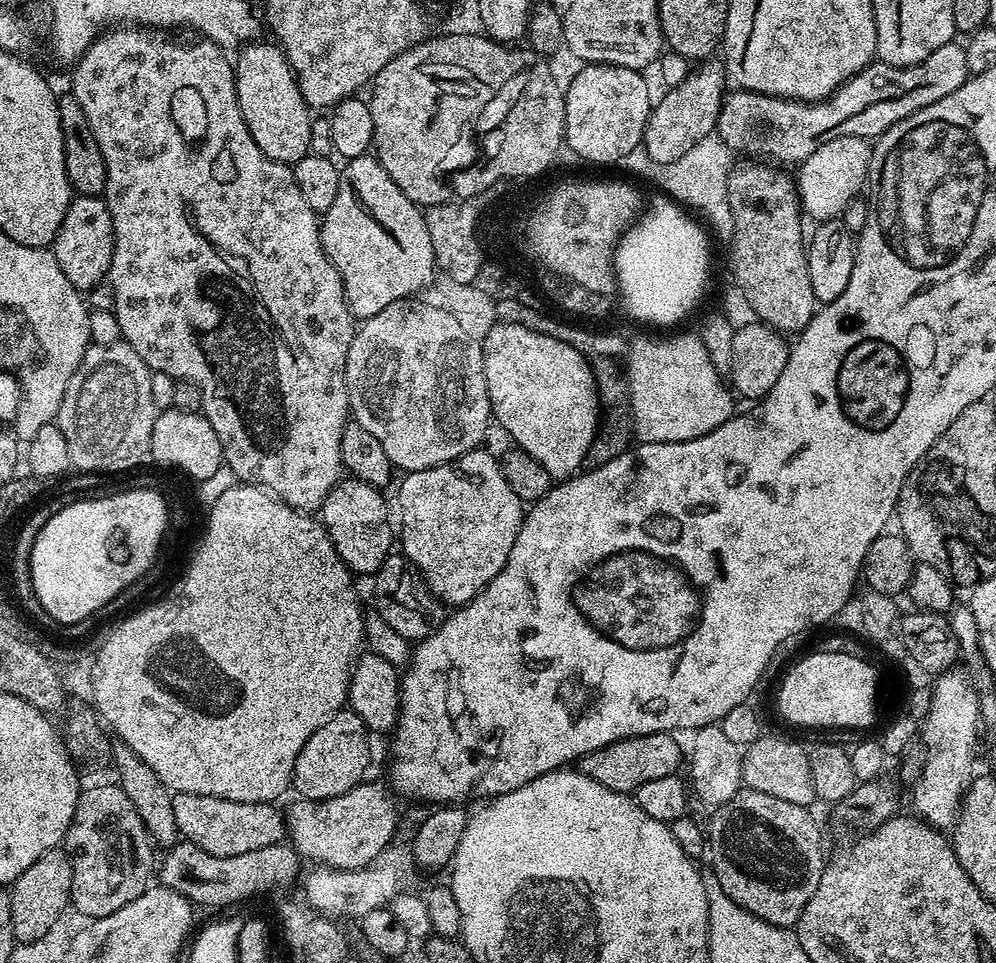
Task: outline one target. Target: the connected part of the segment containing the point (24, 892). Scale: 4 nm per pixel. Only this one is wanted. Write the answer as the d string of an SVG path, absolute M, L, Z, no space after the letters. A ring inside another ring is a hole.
M63 847L51 848L10 885L12 897L12 935L21 944L42 939L54 926L55 919L70 904L72 895L72 863Z

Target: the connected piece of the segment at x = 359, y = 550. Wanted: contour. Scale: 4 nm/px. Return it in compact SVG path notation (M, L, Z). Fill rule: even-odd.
M342 478L330 490L326 502L318 509L319 519L330 534L342 562L353 574L371 577L384 564L394 548L394 524L388 521L385 493L372 484L355 478Z

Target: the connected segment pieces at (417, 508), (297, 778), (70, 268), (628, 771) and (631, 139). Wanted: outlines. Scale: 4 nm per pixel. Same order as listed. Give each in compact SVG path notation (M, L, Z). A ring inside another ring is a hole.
M486 450L467 452L448 464L410 472L403 478L400 524L398 520L398 544L404 547L401 548L403 555L423 574L437 600L448 606L469 604L507 566L514 538L518 538L520 523L524 520L525 505L510 490L501 461Z
M341 710L329 718L324 725L302 746L298 762L294 762L291 787L300 791L306 800L333 800L335 796L346 794L355 784L365 779L364 771L368 768L368 759L372 756L372 744L368 727L351 710Z
M77 195L68 205L66 218L62 218L62 226L50 245L50 251L58 258L58 266L62 266L62 274L70 278L70 286L87 294L105 283L113 250L114 222L110 218L108 203L100 196Z
M655 732L645 736L631 736L625 740L614 742L610 746L602 746L593 752L587 752L578 761L578 770L586 774L586 778L594 778L594 782L602 782L615 792L635 793L642 782L650 782L657 778L677 775L681 770L680 763L685 763L686 752L680 749L677 737L670 732Z
M585 64L581 73L564 93L564 144L576 156L592 164L616 164L625 161L630 150L640 148L648 115L654 107L654 96L648 93L648 84L634 68L613 64Z

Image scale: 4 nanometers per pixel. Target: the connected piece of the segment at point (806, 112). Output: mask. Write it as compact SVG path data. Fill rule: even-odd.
M953 42L938 46L930 58L909 68L873 62L824 100L787 100L757 92L732 90L725 95L720 108L716 132L729 153L741 152L744 155L741 157L759 158L780 166L798 166L810 158L818 146L826 146L826 142L834 142L834 138L879 138L902 118L922 110L922 106L930 106L938 102L938 98L954 94L958 86L968 81L969 75L964 44Z

